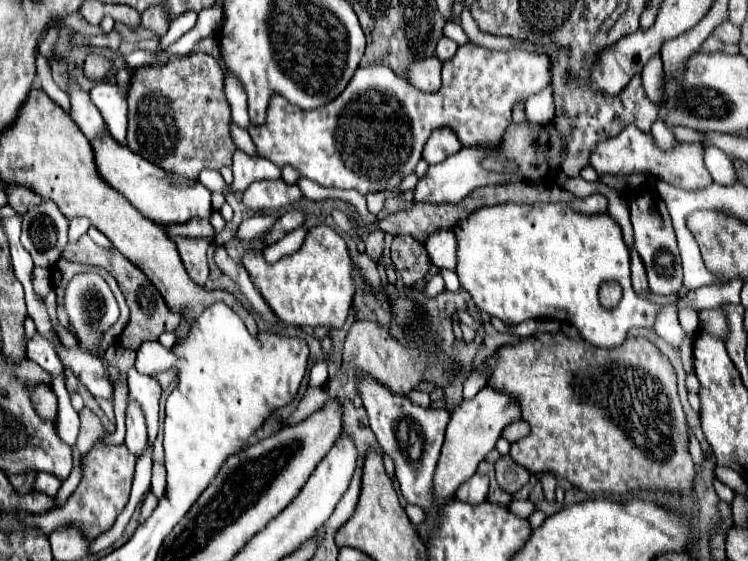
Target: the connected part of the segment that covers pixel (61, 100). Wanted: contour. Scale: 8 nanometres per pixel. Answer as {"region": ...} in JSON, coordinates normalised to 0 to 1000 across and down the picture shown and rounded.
{"region":[[[51,93],[48,100],[49,132],[53,143],[56,159],[61,168],[82,189],[91,203],[94,201],[94,178],[87,162],[82,160],[74,150],[67,118],[63,107]]]}

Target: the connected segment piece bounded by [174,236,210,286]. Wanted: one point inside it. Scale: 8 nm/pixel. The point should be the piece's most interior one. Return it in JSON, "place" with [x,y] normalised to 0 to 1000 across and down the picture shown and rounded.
{"place":[258,446]}

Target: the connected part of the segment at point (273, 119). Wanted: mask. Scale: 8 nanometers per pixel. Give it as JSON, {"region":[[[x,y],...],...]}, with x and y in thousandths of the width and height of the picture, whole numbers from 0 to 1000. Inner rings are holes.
{"region":[[[636,78],[612,86],[612,96],[591,121],[591,157],[583,168],[564,168],[548,146],[529,135],[519,118],[495,114],[481,118],[463,160],[441,185],[422,196],[401,196],[380,171],[366,168],[356,221],[334,225],[334,242],[345,264],[345,278],[358,282],[369,296],[390,296],[401,314],[425,324],[433,335],[479,339],[481,346],[527,339],[545,310],[553,307],[564,282],[567,257],[580,228],[602,225],[610,232],[620,260],[663,260],[682,221],[684,189],[690,178],[703,178],[709,168],[725,160],[735,146],[738,107],[730,96],[709,96],[698,89],[660,93]]]}

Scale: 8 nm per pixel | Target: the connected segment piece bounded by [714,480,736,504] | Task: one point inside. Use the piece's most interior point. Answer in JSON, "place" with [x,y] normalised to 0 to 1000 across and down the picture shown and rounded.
{"place":[971,879]}

